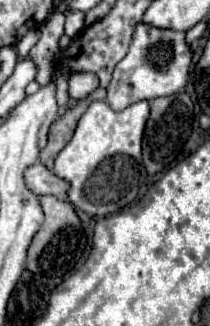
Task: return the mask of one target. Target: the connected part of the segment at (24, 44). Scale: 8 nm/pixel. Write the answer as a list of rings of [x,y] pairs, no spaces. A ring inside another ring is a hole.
[[[30,30],[16,45],[18,56],[26,56],[40,39],[40,30]]]

